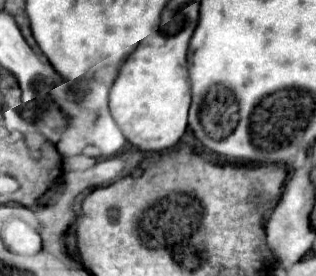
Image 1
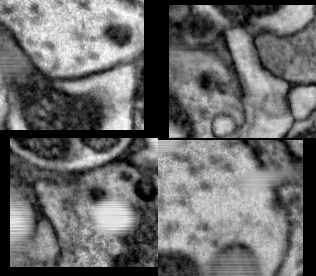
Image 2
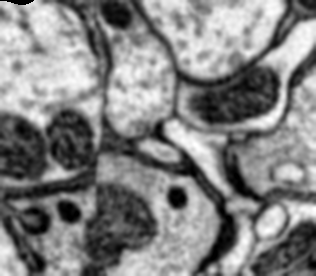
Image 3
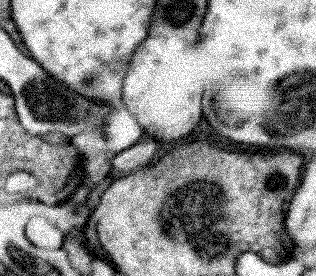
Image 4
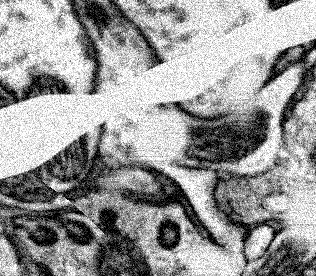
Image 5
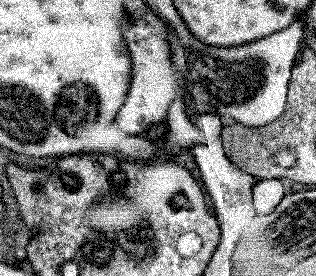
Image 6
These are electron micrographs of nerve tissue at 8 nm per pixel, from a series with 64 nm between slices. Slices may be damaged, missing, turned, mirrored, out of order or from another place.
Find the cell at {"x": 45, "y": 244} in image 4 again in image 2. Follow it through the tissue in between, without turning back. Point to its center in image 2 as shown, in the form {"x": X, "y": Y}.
{"x": 303, "y": 100}

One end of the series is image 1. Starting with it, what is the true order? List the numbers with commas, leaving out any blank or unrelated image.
1, 4, 3, 5, 6, 2

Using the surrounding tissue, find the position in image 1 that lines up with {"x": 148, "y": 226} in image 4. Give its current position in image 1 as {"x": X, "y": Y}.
{"x": 128, "y": 236}

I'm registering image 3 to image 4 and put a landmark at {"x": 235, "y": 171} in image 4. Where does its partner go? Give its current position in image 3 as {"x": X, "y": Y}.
{"x": 74, "y": 206}

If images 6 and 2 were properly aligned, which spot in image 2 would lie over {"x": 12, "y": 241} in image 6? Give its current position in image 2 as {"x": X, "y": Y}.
{"x": 46, "y": 258}

